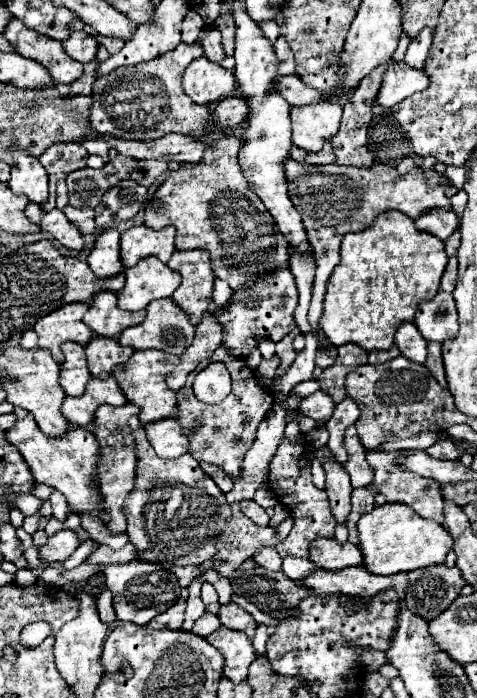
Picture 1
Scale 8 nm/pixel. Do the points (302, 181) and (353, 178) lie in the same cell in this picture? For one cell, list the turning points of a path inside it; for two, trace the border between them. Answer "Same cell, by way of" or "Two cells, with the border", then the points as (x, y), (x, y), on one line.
Same cell, by way of (332, 186)

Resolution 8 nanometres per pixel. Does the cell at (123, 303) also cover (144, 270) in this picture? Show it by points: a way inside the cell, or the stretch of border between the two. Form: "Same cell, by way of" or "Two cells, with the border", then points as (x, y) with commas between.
Same cell, by way of (124, 298)

